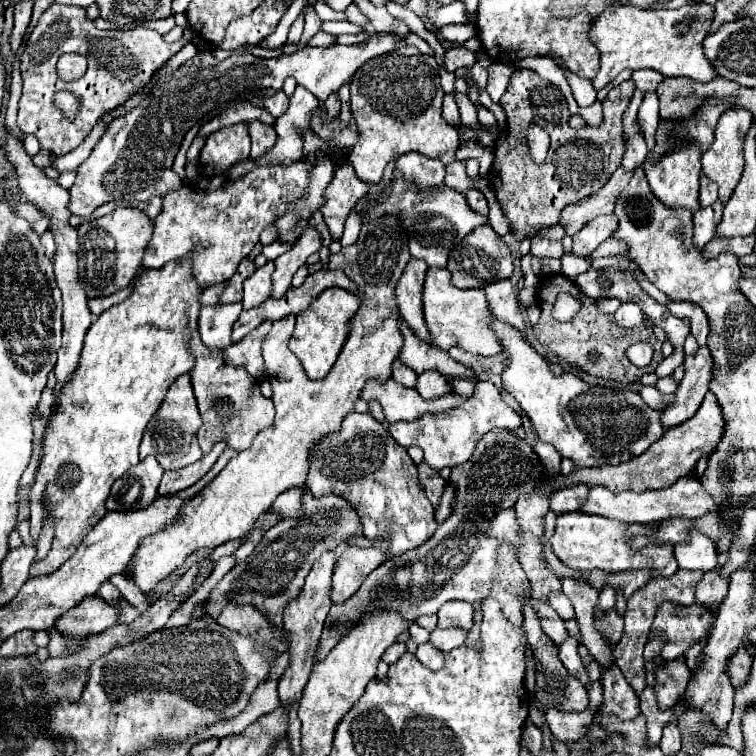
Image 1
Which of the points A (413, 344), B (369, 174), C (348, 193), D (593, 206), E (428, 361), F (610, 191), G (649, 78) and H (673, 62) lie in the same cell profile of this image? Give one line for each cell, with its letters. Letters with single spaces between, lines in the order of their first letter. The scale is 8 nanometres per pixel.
A E
B
C
D F
G
H

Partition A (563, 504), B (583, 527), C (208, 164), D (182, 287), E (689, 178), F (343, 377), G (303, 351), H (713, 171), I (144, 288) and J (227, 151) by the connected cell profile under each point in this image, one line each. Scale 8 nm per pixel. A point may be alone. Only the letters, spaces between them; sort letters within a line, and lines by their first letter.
A
B
C J
D I
E
F
G
H

